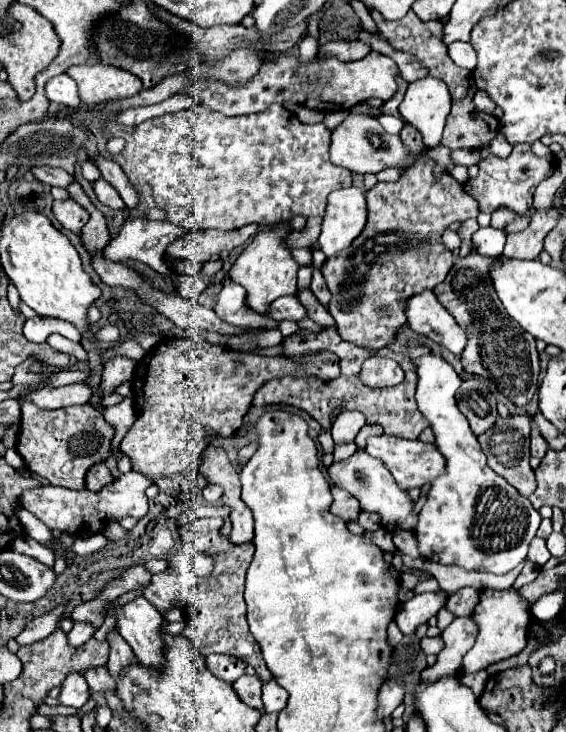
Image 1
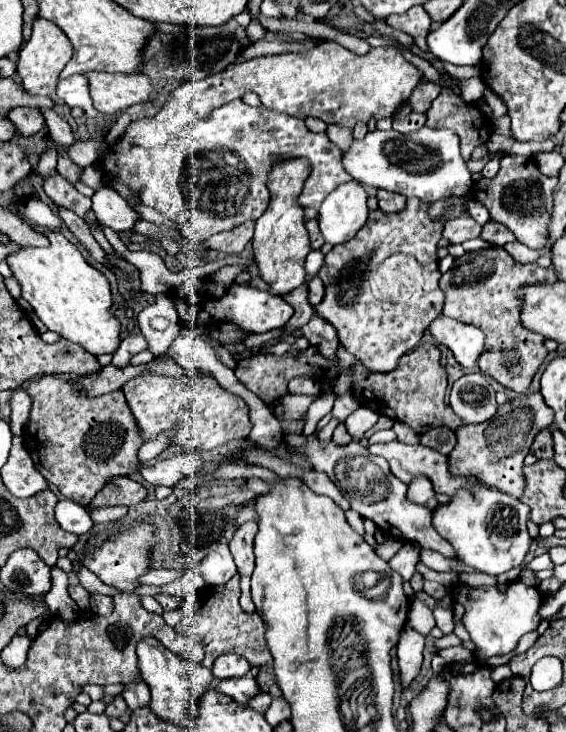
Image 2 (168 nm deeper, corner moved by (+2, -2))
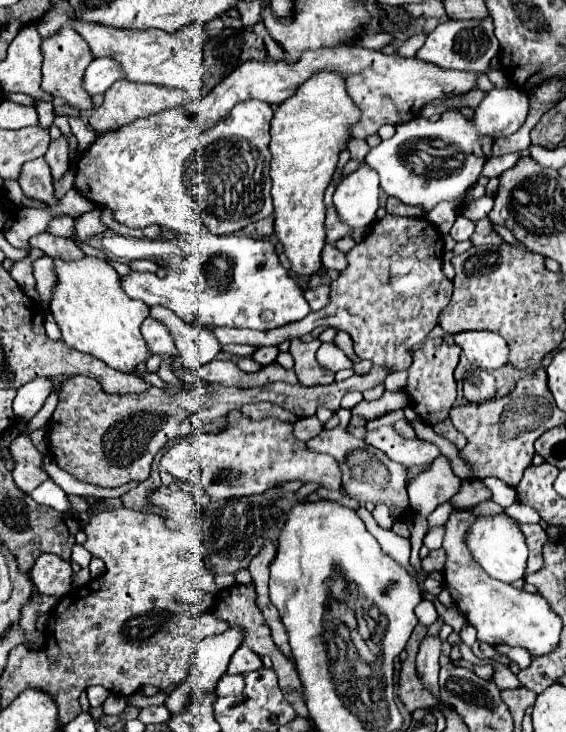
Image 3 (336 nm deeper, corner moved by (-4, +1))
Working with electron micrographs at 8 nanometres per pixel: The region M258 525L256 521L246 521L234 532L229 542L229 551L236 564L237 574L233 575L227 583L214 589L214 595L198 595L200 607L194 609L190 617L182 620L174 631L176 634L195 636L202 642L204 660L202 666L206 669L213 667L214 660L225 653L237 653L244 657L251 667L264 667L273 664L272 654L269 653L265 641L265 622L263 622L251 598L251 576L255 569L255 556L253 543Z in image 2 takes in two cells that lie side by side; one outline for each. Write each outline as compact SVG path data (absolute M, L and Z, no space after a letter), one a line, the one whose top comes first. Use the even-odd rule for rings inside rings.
M246 521L234 532L232 540L229 542L229 551L236 564L239 575L239 586L241 595L239 605L248 614L256 612L256 607L251 598L251 576L255 569L255 556L253 543L258 525L256 521Z
M235 574L227 583L214 589L214 595L198 595L200 607L194 609L190 617L182 617L182 620L174 631L176 634L195 636L202 642L204 648L204 660L202 666L206 669L213 667L214 660L225 653L237 653L244 657L251 667L264 667L273 664L272 654L269 653L265 641L265 622L258 612L248 614L239 605L241 590L239 586L239 575Z

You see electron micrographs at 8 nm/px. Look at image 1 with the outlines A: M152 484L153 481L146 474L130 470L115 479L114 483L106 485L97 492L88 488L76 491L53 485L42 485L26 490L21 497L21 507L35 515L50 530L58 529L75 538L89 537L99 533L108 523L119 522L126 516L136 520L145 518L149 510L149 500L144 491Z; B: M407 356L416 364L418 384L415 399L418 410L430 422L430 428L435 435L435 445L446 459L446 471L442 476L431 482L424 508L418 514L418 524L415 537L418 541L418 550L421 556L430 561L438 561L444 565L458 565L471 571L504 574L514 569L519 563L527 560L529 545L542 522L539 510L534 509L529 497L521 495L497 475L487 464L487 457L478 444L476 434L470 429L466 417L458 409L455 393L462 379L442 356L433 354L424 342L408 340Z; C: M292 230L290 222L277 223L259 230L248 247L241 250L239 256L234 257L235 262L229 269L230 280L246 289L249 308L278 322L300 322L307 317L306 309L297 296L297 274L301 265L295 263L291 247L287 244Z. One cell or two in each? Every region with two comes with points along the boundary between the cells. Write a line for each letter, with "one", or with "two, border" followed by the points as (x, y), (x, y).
A: one
B: one
C: two, border (296, 296), (294, 294), (278, 296), (269, 305), (266, 314)

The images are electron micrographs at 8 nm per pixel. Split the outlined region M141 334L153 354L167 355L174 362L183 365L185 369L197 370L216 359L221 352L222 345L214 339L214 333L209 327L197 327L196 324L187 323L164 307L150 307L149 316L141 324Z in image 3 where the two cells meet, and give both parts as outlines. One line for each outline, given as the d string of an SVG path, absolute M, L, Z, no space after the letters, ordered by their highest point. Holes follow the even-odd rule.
M150 307L149 315L162 321L169 328L174 337L178 351L180 351L181 361L185 369L197 370L204 367L216 359L221 352L222 345L214 339L214 333L209 327L197 327L196 324L187 323L174 315L169 309L164 307Z
M149 315L141 324L141 334L153 354L167 355L174 359L174 362L181 361L180 351L167 328L162 321Z

